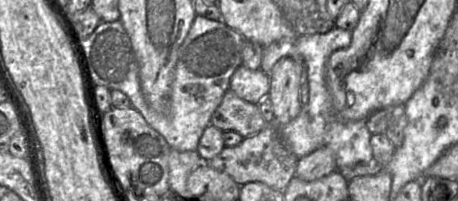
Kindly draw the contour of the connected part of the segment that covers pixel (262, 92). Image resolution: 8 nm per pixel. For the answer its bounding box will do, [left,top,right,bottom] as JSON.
[229,65,270,104]

